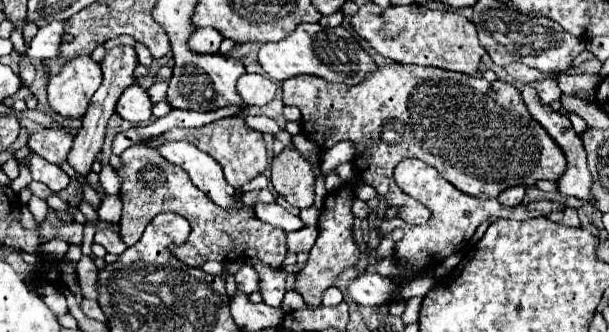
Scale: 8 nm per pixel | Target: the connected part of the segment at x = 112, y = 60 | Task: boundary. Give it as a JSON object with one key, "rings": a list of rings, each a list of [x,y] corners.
{"rings":[[[117,45],[113,49],[107,51],[105,59],[101,61],[101,69],[103,69],[103,83],[101,87],[95,91],[95,95],[91,97],[91,103],[87,107],[87,113],[83,115],[83,127],[81,131],[77,133],[75,137],[75,147],[71,147],[71,155],[69,155],[69,165],[79,171],[83,177],[89,173],[97,153],[101,151],[103,147],[103,139],[105,139],[105,125],[109,121],[109,117],[115,113],[115,105],[117,105],[117,99],[121,97],[121,93],[131,87],[135,83],[135,77],[133,77],[133,71],[137,67],[137,53],[131,45]]]}

